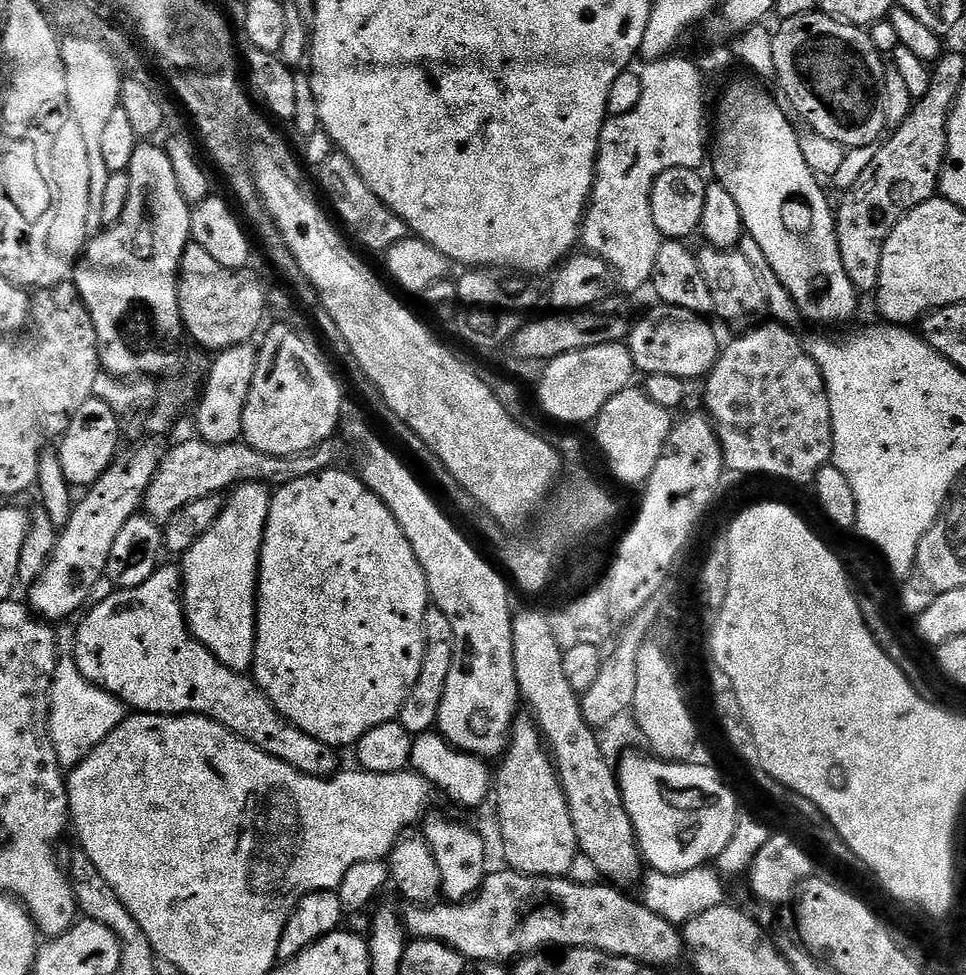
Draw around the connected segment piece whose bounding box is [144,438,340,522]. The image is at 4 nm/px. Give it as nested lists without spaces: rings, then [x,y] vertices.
[[[199,438],[186,440],[164,456],[145,496],[144,510],[153,520],[165,522],[182,506],[195,499],[217,495],[220,490],[233,487],[239,480],[267,482],[276,486],[288,484],[298,478],[324,472],[337,463],[340,448],[335,439],[320,443],[318,447],[286,456],[264,455],[243,440],[226,444],[206,443]]]

